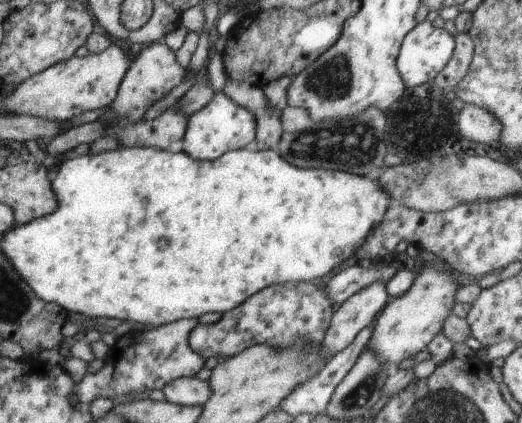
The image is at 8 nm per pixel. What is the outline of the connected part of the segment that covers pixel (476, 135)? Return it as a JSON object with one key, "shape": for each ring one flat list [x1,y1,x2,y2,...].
{"shape":[[468,103,459,112,458,129,466,139,486,145,498,145,502,125,487,109]]}

